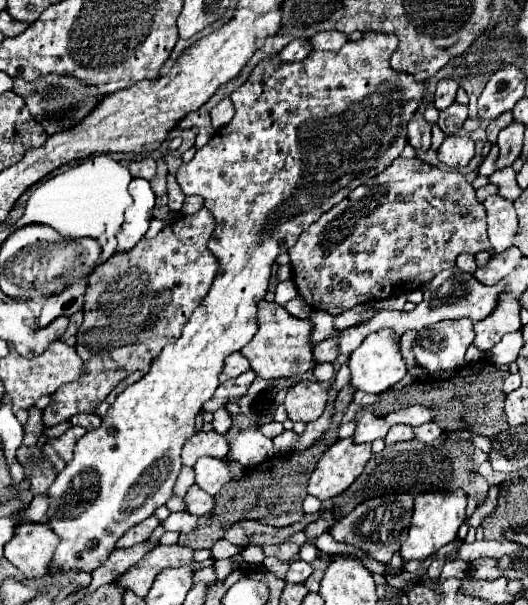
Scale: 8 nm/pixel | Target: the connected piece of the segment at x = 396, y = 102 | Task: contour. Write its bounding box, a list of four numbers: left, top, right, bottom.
[48,32,424,572]

